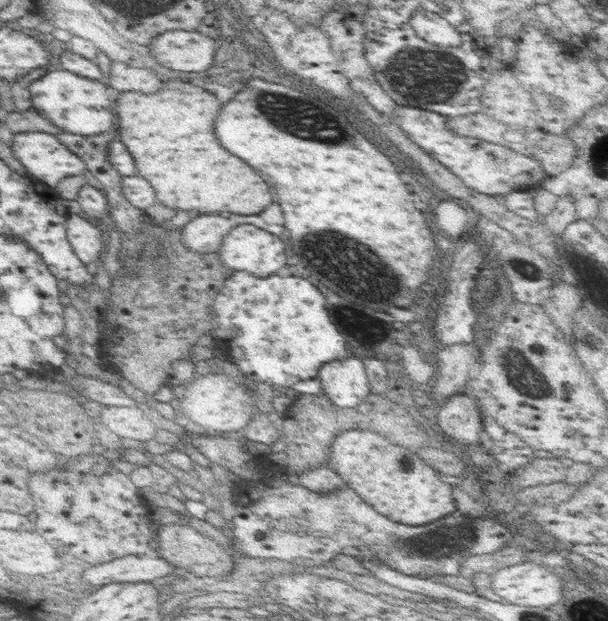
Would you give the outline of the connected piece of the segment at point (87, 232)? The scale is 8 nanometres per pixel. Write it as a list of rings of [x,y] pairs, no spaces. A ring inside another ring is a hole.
[[[72,214],[66,222],[66,234],[78,259],[83,263],[94,262],[103,250],[108,233],[102,232],[88,220]]]

